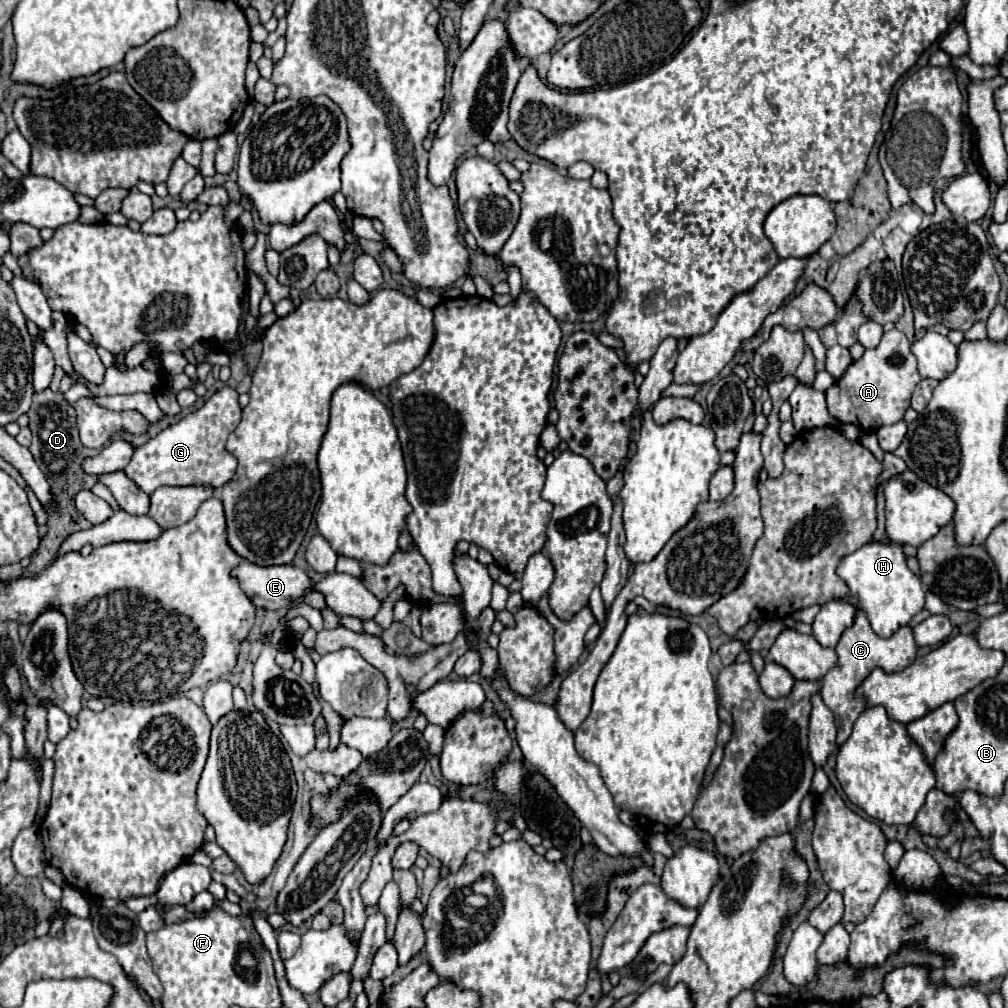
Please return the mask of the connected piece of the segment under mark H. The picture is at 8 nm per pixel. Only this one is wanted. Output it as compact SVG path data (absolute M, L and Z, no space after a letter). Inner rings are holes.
M868 543L858 551L846 555L840 561L836 573L848 585L850 595L858 599L874 633L880 637L890 637L900 627L908 625L908 621L924 607L922 583L908 569L904 551L898 543L890 543L890 545Z

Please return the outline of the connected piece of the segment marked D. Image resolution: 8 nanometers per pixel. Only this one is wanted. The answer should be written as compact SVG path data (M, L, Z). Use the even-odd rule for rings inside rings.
M50 389L42 391L42 393L34 393L32 399L32 407L28 411L30 417L30 429L32 429L32 445L28 447L30 453L34 455L38 467L42 469L42 473L46 475L48 483L50 483L50 491L56 497L56 507L52 509L44 509L48 515L48 533L46 537L40 541L40 547L36 549L36 553L32 555L32 561L28 565L28 569L24 569L24 573L28 575L36 575L42 569L46 569L46 565L50 565L50 561L54 561L58 547L62 545L62 541L82 529L90 529L92 525L76 511L74 507L74 497L80 489L92 489L92 485L96 483L96 477L86 477L86 473L82 473L82 457L86 457L86 453L94 455L94 449L86 449L80 443L78 437L78 425L76 425L76 417L74 417L74 407L62 397L62 393L52 393Z

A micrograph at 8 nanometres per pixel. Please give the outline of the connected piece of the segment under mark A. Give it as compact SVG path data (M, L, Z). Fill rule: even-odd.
M892 329L882 335L882 341L878 347L866 349L864 355L860 359L852 361L848 365L846 373L838 381L834 381L834 385L830 385L826 389L828 413L830 413L830 417L834 417L840 423L852 423L864 433L874 433L884 425L894 425L904 419L904 413L910 409L910 397L912 397L912 391L918 385L918 381L920 381L920 373L916 369L916 357L910 351L910 341L906 339L906 335L902 331Z

